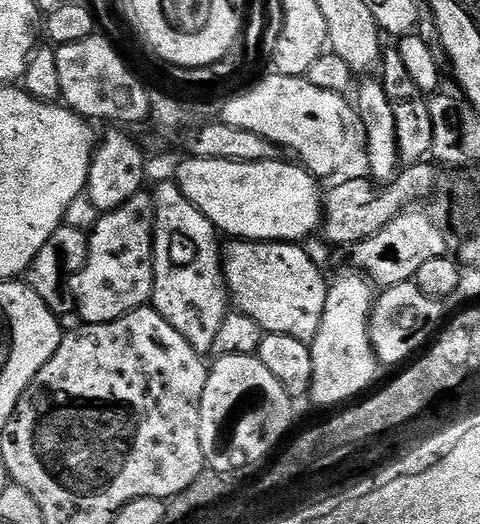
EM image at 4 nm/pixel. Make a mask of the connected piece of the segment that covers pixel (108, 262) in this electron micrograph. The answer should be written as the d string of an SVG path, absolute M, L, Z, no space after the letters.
M140 190L133 198L129 198L129 202L125 202L121 207L113 209L111 212L105 212L100 215L99 221L89 233L87 241L89 246L89 254L87 261L81 271L71 280L71 295L73 297L73 308L79 312L80 321L83 324L104 324L105 322L113 322L117 318L121 318L125 314L129 314L133 310L144 307L150 301L151 292L155 289L155 271L153 270L153 262L155 261L155 201L150 195L146 196L146 191Z

